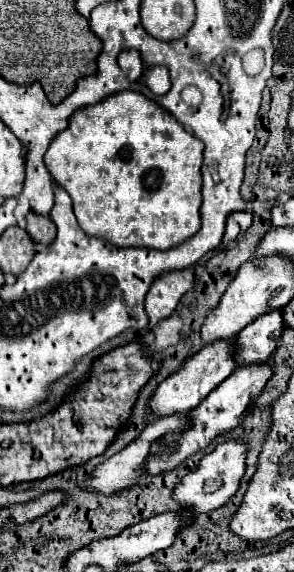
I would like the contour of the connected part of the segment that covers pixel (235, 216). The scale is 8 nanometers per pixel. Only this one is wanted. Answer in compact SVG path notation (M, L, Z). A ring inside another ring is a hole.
M242 211L242 213L232 213L228 217L228 227L224 233L224 243L220 247L226 247L230 241L234 241L242 231L246 231L252 225L252 215Z

